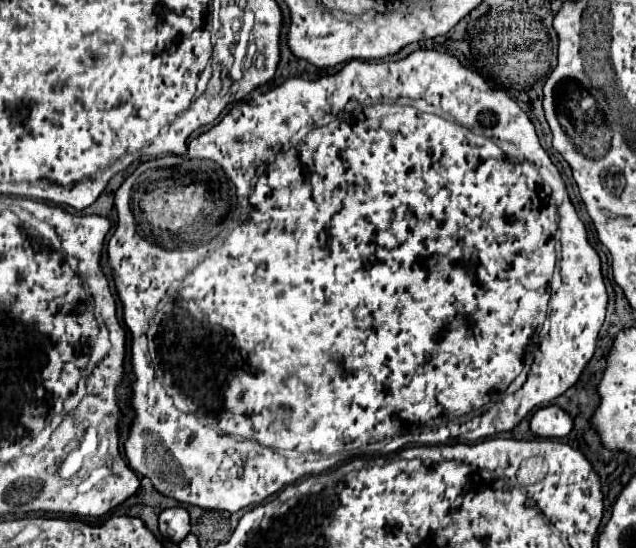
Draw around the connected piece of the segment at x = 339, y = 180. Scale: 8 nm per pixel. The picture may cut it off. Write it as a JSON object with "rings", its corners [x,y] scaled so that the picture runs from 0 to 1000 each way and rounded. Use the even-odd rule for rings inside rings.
{"rings":[[[660,89],[660,93],[651,93],[651,97],[645,97],[638,108],[629,108],[629,111],[597,111],[597,115],[579,115],[579,111],[547,111],[531,133],[525,133],[525,137],[513,137],[513,141],[503,141],[503,144],[494,144],[494,148],[484,148],[484,144],[472,144],[472,141],[465,141],[465,144],[453,144],[453,148],[447,148],[440,159],[434,159],[434,162],[428,162],[428,166],[421,166],[421,170],[415,170],[415,173],[406,173],[403,181],[396,181],[396,184],[374,184],[374,188],[368,188],[365,192],[365,199],[346,217],[346,224],[340,224],[336,232],[330,232],[327,239],[321,239],[321,243],[314,243],[311,250],[305,250],[299,261],[296,261],[296,276],[289,279],[289,283],[258,283],[258,286],[245,286],[245,290],[233,290],[233,294],[226,294],[226,297],[220,297],[217,301],[217,308],[208,316],[208,319],[201,319],[201,327],[189,338],[189,345],[182,349],[182,381],[186,381],[186,411],[182,411],[182,422],[179,422],[179,429],[176,429],[176,436],[170,440],[170,476],[173,476],[173,487],[179,491],[179,502],[182,502],[182,527],[186,527],[186,538],[189,538],[189,546],[192,546],[192,557],[195,557],[195,589],[198,589],[198,597],[204,600],[208,609],[208,670],[211,670],[211,681],[214,681],[214,699],[211,699],[211,743],[214,743],[214,765],[211,765],[211,772],[208,772],[208,783],[204,783],[204,797],[201,797],[201,805],[198,805],[198,812],[195,812],[195,823],[198,823],[198,838],[201,838],[201,845],[204,845],[204,852],[211,856],[211,859],[217,859],[220,867],[226,867],[226,870],[233,870],[236,878],[239,878],[239,885],[242,885],[242,892],[245,896],[252,896],[255,903],[264,903],[264,907],[274,907],[277,914],[283,914],[283,918],[296,918],[296,922],[311,922],[311,925],[318,925],[318,929],[346,929],[346,932],[358,932],[358,936],[371,936],[371,932],[377,932],[377,929],[384,929],[384,925],[393,925],[393,922],[406,922],[406,918],[412,918],[415,911],[421,911],[425,903],[431,903],[434,896],[440,896],[440,892],[447,892],[450,885],[456,885],[456,881],[462,881],[465,874],[472,874],[472,870],[478,870],[478,867],[487,867],[491,859],[506,859],[506,856],[517,856],[527,852],[525,849],[531,849],[539,834],[539,827],[544,823],[553,823],[553,827],[560,827],[560,823],[575,823],[579,819],[579,827],[594,827],[594,830],[607,830],[607,827],[616,827],[616,823],[626,823],[626,819],[632,819],[638,808],[660,808],[660,812],[686,812],[686,808],[701,808],[701,805],[708,805],[708,801],[726,801],[726,786],[723,786],[723,772],[733,772],[736,765],[739,765],[739,754],[745,750],[745,746],[755,746],[758,739],[764,739],[767,732],[770,732],[770,724],[774,724],[770,734],[774,739],[767,739],[753,759],[756,765],[761,765],[761,797],[774,797],[774,794],[780,794],[780,790],[786,790],[786,786],[802,786],[808,776],[814,776],[836,746],[843,746],[843,743],[852,743],[852,739],[858,739],[858,735],[865,735],[868,728],[874,728],[877,721],[884,721],[893,706],[899,706],[906,695],[909,695],[909,688],[912,688],[912,681],[915,681],[915,673],[921,670],[921,662],[931,655],[931,648],[934,648],[934,637],[937,637],[937,619],[940,619],[940,608],[943,608],[943,600],[947,600],[947,589],[950,589],[950,575],[953,575],[953,553],[956,553],[956,535],[953,535],[953,524],[950,524],[950,509],[947,509],[947,495],[943,495],[943,469],[940,469],[940,462],[931,454],[931,447],[925,443],[925,432],[921,432],[921,418],[918,418],[918,407],[912,403],[912,396],[906,392],[906,381],[903,381],[903,374],[896,370],[896,363],[893,350],[890,347],[888,332],[882,323],[882,318],[877,307],[871,301],[868,292],[865,290],[862,279],[852,272],[852,265],[849,265],[849,257],[846,257],[846,250],[843,250],[843,239],[840,239],[840,228],[836,228],[836,221],[830,217],[830,210],[814,195],[814,188],[808,184],[808,181],[802,181],[799,173],[796,173],[796,166],[786,166],[786,162],[774,162],[764,148],[761,148],[761,141],[758,137],[752,137],[752,133],[745,133],[745,130],[739,130],[739,126],[733,126],[714,100],[701,100],[701,97],[689,97],[689,93],[670,93],[670,89]],[[849,308],[855,310],[863,321],[863,341],[866,343],[865,352],[862,352],[862,341],[852,334],[852,323],[849,323]],[[623,323],[632,323],[632,338],[626,338],[623,334]],[[597,327],[613,327],[613,341],[610,345],[604,345],[601,341],[601,334],[597,334]],[[352,345],[368,345],[371,349],[371,359],[377,363],[377,356],[390,356],[390,363],[377,363],[377,370],[365,370],[365,378],[362,378],[362,370],[358,370],[358,385],[355,385],[355,396],[349,396],[346,389],[340,392],[340,396],[330,396],[330,378],[327,378],[327,392],[324,392],[324,363],[346,363],[346,367],[362,367],[358,359],[355,363],[349,363],[349,352],[352,352]],[[302,378],[305,381],[318,381],[318,389],[314,392],[321,392],[321,396],[314,396],[311,400],[311,414],[302,414]],[[877,392],[881,392],[881,425],[884,425],[884,432],[881,432],[881,443],[884,443],[884,473],[881,473],[881,502],[884,502],[884,524],[871,535],[871,564],[868,564],[868,571],[865,571],[865,604],[862,604],[862,615],[849,626],[849,633],[846,633],[846,641],[843,641],[843,648],[840,648],[840,659],[836,659],[836,670],[833,670],[833,681],[830,681],[830,692],[827,692],[827,699],[821,703],[821,710],[814,710],[811,717],[807,719],[792,719],[786,732],[783,714],[796,714],[796,706],[818,684],[818,677],[821,677],[821,648],[827,644],[827,633],[833,630],[833,626],[840,626],[840,619],[846,615],[846,608],[849,608],[849,600],[852,600],[852,589],[855,589],[855,582],[858,582],[858,560],[862,560],[862,546],[865,546],[865,505],[868,505],[871,496],[871,484],[876,480],[874,467],[874,440],[871,440],[871,425],[874,425],[879,411],[877,411]],[[302,432],[336,432],[330,443],[318,443],[318,447],[311,447],[311,451],[305,451],[305,454],[321,454],[324,462],[321,462],[321,469],[314,465],[314,480],[299,495],[296,491],[296,458],[305,458],[302,454]],[[296,589],[305,589],[308,593],[308,600],[302,597],[302,600],[296,600],[296,619],[292,619],[292,593]],[[698,597],[698,611],[673,611],[673,600],[695,600]],[[223,608],[230,608],[230,622],[233,622],[233,644],[226,644],[223,641],[223,633],[220,633],[220,611]],[[635,626],[667,626],[664,633],[651,633],[651,641],[635,641]],[[365,819],[371,819],[371,830],[377,834],[377,838],[371,838],[371,830],[365,830],[362,823]]]}

